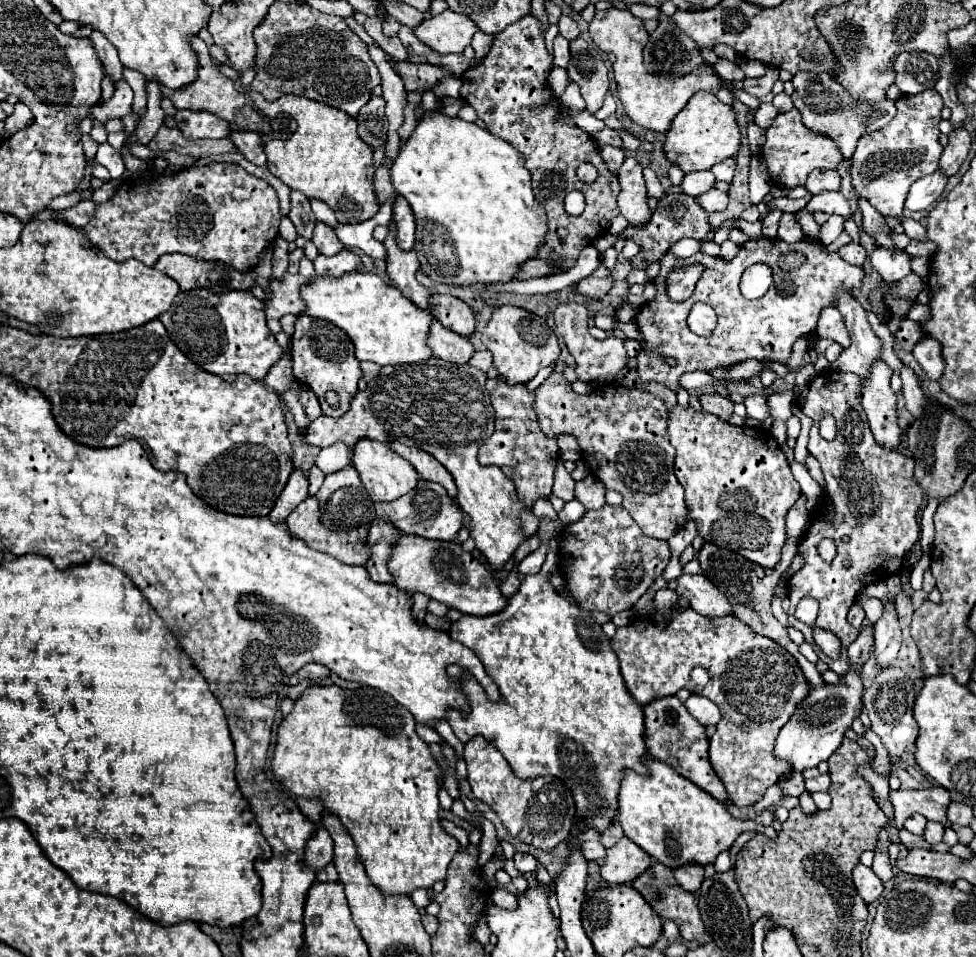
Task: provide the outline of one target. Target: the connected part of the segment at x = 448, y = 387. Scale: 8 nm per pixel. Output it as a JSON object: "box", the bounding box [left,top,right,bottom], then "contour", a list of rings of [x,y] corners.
{"box":[306,359,540,571],"contour":[[[428,359],[426,363],[414,363],[414,365],[398,365],[398,367],[382,367],[380,377],[368,383],[366,391],[360,391],[352,399],[352,407],[342,417],[318,417],[308,429],[306,429],[306,441],[314,447],[330,447],[338,441],[342,441],[348,449],[354,449],[354,445],[360,439],[374,439],[382,443],[400,441],[406,445],[414,445],[432,457],[436,457],[454,477],[458,487],[458,505],[464,513],[472,519],[472,531],[470,537],[476,541],[476,549],[484,555],[486,563],[492,571],[504,569],[504,565],[512,559],[520,543],[532,535],[536,535],[540,519],[532,513],[532,509],[522,507],[514,481],[506,477],[498,467],[488,465],[482,467],[476,459],[480,445],[492,435],[494,431],[494,409],[490,403],[490,395],[486,391],[486,373],[478,371],[472,365],[456,365],[442,359]]]}

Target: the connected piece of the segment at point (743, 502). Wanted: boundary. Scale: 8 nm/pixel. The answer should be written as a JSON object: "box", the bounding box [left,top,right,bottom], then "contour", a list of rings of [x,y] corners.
{"box":[668,405,800,569],"contour":[[[674,405],[668,411],[668,437],[676,449],[674,473],[686,491],[686,505],[696,523],[698,535],[708,543],[740,553],[764,569],[774,569],[782,557],[780,551],[786,541],[786,513],[798,501],[800,485],[792,477],[786,455],[770,431],[748,425],[736,427],[712,413]]]}

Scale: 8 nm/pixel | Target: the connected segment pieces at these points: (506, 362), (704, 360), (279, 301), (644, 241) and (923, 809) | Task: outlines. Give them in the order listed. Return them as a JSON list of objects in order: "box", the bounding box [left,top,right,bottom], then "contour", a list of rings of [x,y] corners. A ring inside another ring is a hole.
[{"box":[482,305,560,385],"contour":[[[502,305],[492,313],[490,323],[482,331],[482,343],[494,355],[494,367],[510,385],[528,383],[538,369],[552,365],[560,355],[558,339],[546,319],[514,305]]]},{"box":[636,237,864,389],"contour":[[[810,237],[788,245],[780,239],[750,239],[746,241],[738,255],[732,261],[724,261],[718,257],[710,257],[704,253],[696,253],[688,259],[676,259],[674,255],[666,253],[662,257],[662,269],[656,277],[656,297],[648,305],[644,305],[638,315],[636,323],[644,335],[644,347],[638,355],[638,375],[642,381],[658,381],[670,389],[678,389],[678,379],[682,373],[688,371],[714,371],[718,365],[734,365],[744,359],[772,359],[778,363],[788,361],[790,349],[796,339],[814,333],[818,325],[818,315],[824,307],[836,305],[836,293],[842,291],[856,291],[862,287],[864,269],[858,265],[846,263],[838,253],[826,251],[826,247]],[[798,245],[798,251],[806,255],[806,263],[794,271],[782,271],[778,267],[778,257],[784,251],[792,251]],[[762,259],[774,259],[774,283],[760,299],[746,299],[740,293],[740,277],[742,273],[754,265],[762,263]],[[692,263],[706,263],[706,271],[700,275],[694,293],[688,301],[672,301],[666,293],[666,279],[674,267],[686,267]],[[694,303],[710,305],[716,315],[718,323],[710,337],[698,337],[686,325],[686,317]],[[662,355],[674,357],[676,365],[668,365],[662,361]]]},{"box":[264,273,308,319],"contour":[[[286,273],[282,281],[270,281],[272,285],[272,297],[264,301],[266,305],[266,319],[280,319],[286,313],[300,315],[306,311],[306,305],[302,303],[300,287],[308,283],[302,275],[290,275]]]},{"box":[626,193,710,269],"contour":[[[670,193],[670,195],[664,195],[658,203],[660,205],[656,207],[648,227],[638,229],[638,231],[632,229],[632,227],[626,229],[626,237],[634,239],[634,243],[640,245],[640,253],[632,259],[632,265],[638,267],[638,269],[646,269],[650,263],[658,261],[670,249],[672,243],[676,243],[676,241],[680,241],[684,237],[706,241],[708,231],[710,231],[710,223],[708,223],[706,211],[694,201],[694,197],[690,197],[686,193]]]},{"box":[890,787,951,827],"contour":[[[944,787],[916,789],[916,791],[890,789],[890,801],[894,805],[896,827],[902,827],[912,813],[920,813],[928,821],[946,823],[946,809],[950,805],[951,798]]]}]

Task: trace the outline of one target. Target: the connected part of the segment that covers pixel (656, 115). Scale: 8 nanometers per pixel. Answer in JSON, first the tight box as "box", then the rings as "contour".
{"box":[590,7,720,133],"contour":[[[610,7],[606,11],[596,11],[594,19],[590,21],[590,37],[602,51],[616,55],[616,61],[612,67],[614,67],[614,79],[618,85],[618,97],[624,105],[626,115],[634,123],[646,129],[666,133],[676,113],[680,113],[686,107],[688,99],[694,93],[708,91],[716,95],[720,91],[720,79],[710,65],[700,67],[698,71],[690,71],[690,75],[684,75],[682,79],[662,79],[662,77],[650,75],[642,61],[642,51],[648,43],[648,33],[644,29],[644,21],[634,17],[628,9],[620,11]]]}

